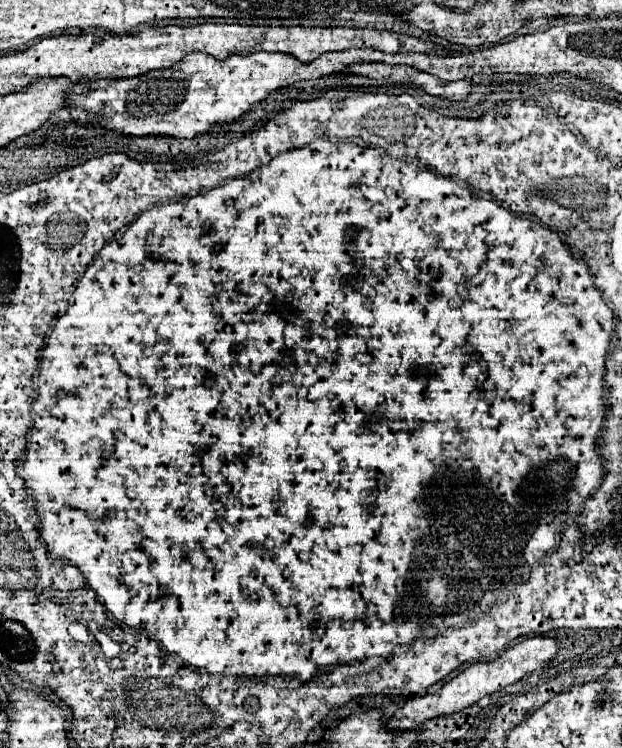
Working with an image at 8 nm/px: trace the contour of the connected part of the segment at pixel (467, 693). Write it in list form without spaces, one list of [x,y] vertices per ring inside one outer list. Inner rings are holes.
[[[532,636],[532,638],[526,638],[526,640],[518,642],[516,646],[508,648],[502,656],[498,656],[492,662],[480,662],[480,664],[468,666],[456,678],[448,680],[440,690],[408,700],[388,720],[388,728],[390,730],[412,730],[412,728],[418,728],[422,724],[422,720],[460,712],[466,706],[478,702],[482,696],[490,696],[490,694],[498,692],[500,688],[506,688],[506,686],[514,684],[514,682],[522,680],[526,674],[532,674],[536,670],[542,670],[550,660],[556,658],[556,654],[558,654],[558,640],[556,638],[550,638],[550,636]]]

